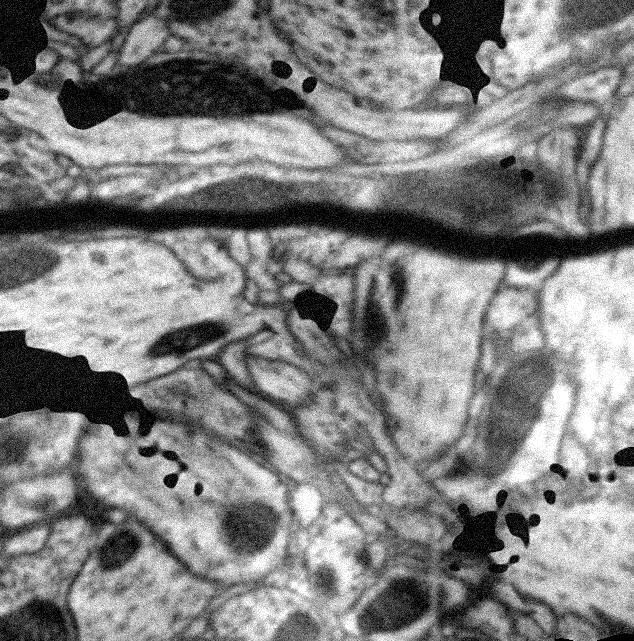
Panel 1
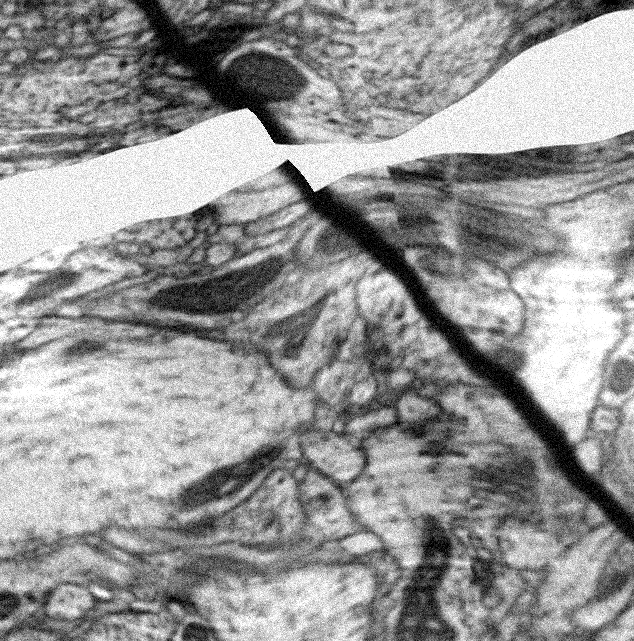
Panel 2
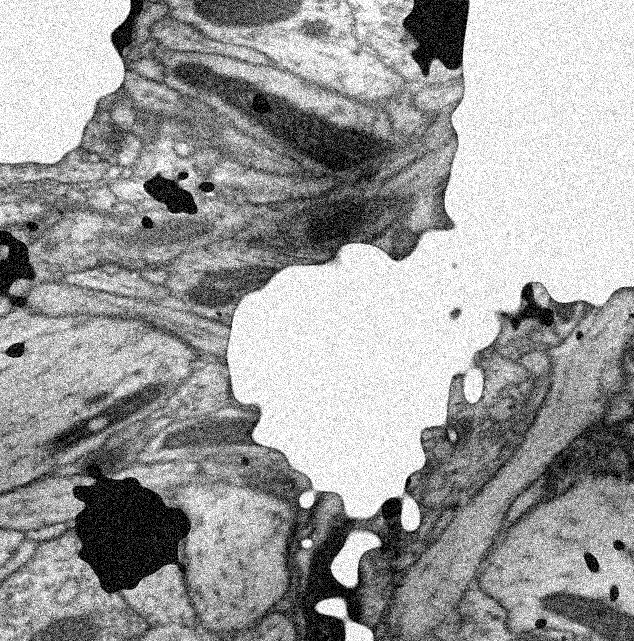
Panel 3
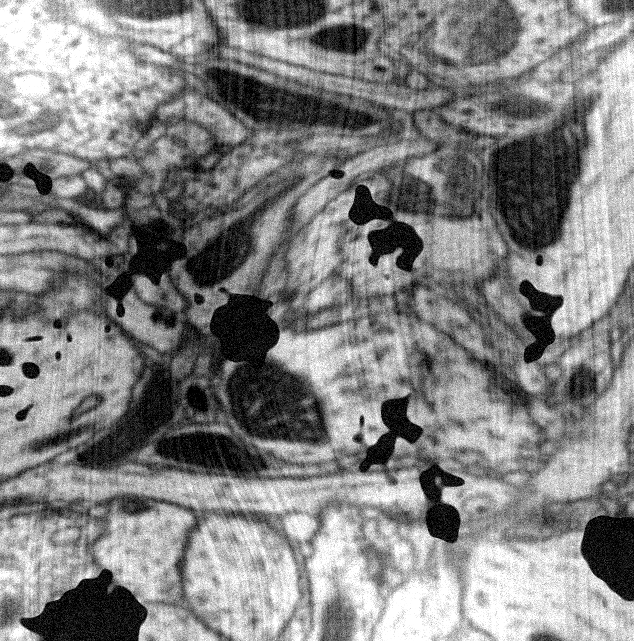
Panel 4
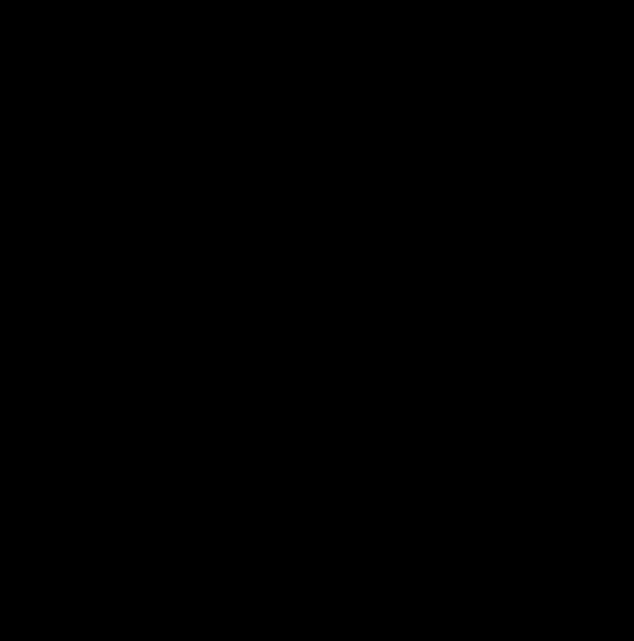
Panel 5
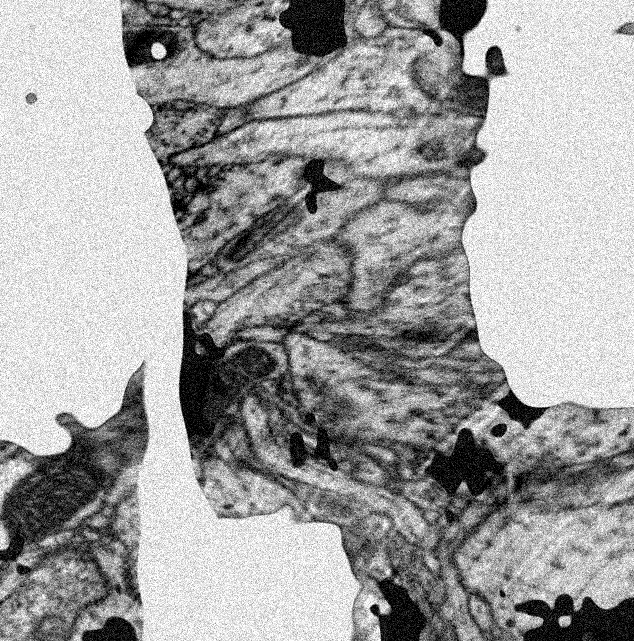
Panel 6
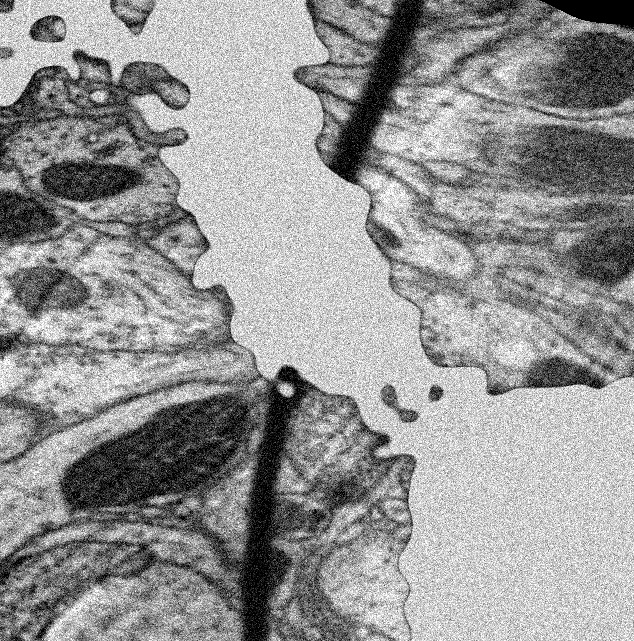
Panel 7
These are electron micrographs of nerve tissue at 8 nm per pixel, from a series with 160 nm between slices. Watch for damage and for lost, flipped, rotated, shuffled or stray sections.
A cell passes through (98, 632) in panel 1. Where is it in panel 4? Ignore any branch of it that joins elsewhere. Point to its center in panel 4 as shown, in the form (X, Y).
(143, 531)

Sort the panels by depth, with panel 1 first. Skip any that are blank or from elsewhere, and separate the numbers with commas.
1, 2, 3, 4, 6, 7

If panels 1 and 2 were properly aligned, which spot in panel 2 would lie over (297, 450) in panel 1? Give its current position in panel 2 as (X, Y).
(378, 529)

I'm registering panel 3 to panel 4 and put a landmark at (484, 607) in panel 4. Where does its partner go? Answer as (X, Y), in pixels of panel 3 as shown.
(496, 578)

